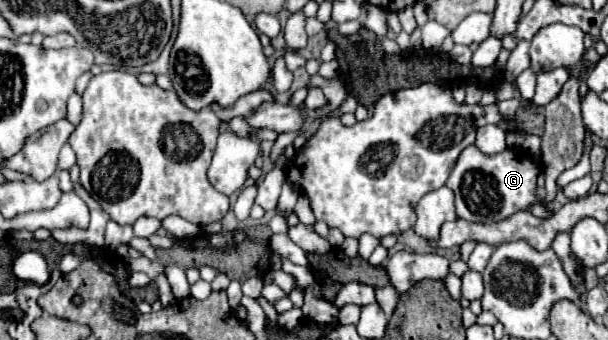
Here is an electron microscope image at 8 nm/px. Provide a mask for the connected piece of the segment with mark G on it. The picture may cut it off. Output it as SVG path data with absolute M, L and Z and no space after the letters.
M467 146L455 164L447 186L455 192L459 218L469 222L499 222L509 218L513 212L525 210L535 202L543 202L543 182L543 170L523 150L505 150L501 154L485 156L477 146Z

